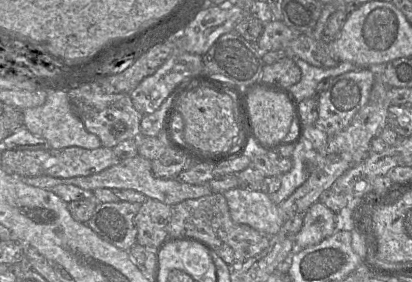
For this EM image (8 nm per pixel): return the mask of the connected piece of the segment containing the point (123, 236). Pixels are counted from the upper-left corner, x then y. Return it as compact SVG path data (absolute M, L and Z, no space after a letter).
M121 200L99 203L87 225L104 241L129 251L137 243L135 216L140 207Z

